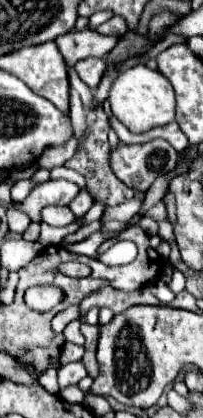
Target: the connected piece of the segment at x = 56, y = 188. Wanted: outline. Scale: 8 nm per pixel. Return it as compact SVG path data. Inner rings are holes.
M55 179L37 185L25 201L21 201L17 207L29 215L33 223L41 223L41 209L47 205L69 205L75 195L79 193L79 187L65 179Z

